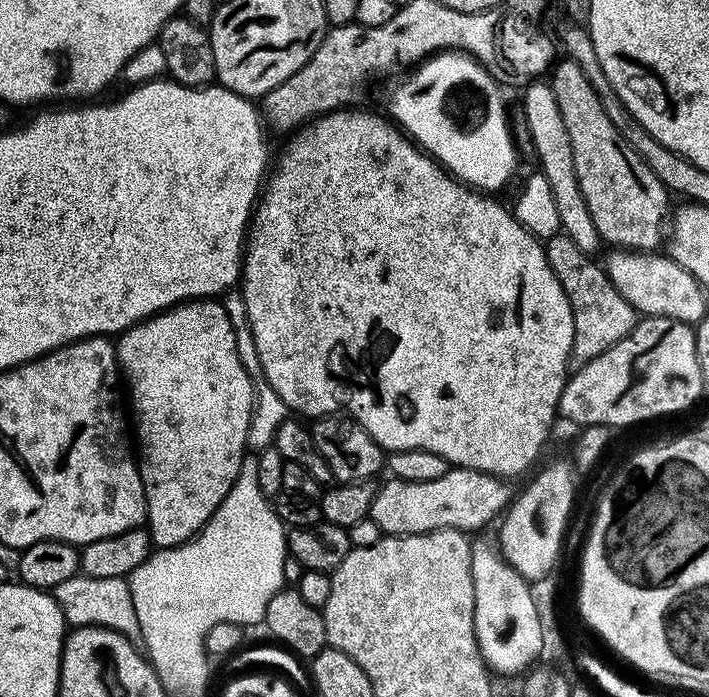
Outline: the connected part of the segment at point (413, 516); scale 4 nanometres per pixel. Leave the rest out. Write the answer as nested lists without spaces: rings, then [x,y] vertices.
[[[455,466],[449,467],[442,478],[434,478],[430,482],[388,478],[384,485],[381,483],[377,487],[372,498],[370,519],[381,533],[390,536],[413,536],[439,528],[459,528],[465,534],[472,534],[475,528],[490,523],[492,519],[495,521],[507,509],[514,496],[508,484],[507,479],[488,472]]]

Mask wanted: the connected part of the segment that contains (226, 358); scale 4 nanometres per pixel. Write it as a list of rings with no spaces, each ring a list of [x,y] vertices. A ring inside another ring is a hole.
[[[205,298],[202,300],[190,300],[182,304],[177,304],[174,308],[169,308],[160,312],[156,316],[151,316],[149,320],[143,320],[141,324],[136,324],[119,337],[115,345],[116,359],[123,375],[132,383],[132,404],[136,407],[136,436],[140,439],[140,448],[144,451],[144,464],[139,465],[140,477],[144,480],[144,497],[148,503],[148,515],[146,517],[146,531],[151,543],[157,549],[176,548],[180,544],[185,544],[192,539],[196,533],[201,532],[205,524],[214,514],[214,510],[226,498],[226,494],[234,486],[236,481],[235,472],[240,468],[240,457],[245,455],[246,445],[244,439],[250,426],[250,418],[254,407],[254,380],[248,375],[248,371],[242,366],[238,358],[236,349],[236,332],[231,325],[230,318],[224,309],[223,303],[216,298]],[[228,464],[228,476],[220,476],[224,472],[224,467]]]

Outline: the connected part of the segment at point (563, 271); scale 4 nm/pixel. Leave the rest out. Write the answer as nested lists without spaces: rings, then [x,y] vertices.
[[[557,234],[543,241],[544,253],[570,302],[574,318],[574,342],[572,343],[572,360],[577,365],[598,358],[610,346],[622,342],[633,332],[638,323],[638,313],[614,286],[603,267],[596,265],[597,257],[586,253],[574,242],[574,238]]]

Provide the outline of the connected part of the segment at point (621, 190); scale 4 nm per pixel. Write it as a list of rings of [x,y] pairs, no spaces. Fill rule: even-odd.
[[[567,58],[561,61],[551,69],[550,83],[570,134],[574,172],[578,174],[582,196],[601,241],[620,250],[656,252],[659,244],[661,247],[666,240],[670,193],[654,170],[650,170],[650,166],[646,166],[644,159],[632,149],[630,142],[614,130],[614,122],[610,122],[606,110],[602,110],[602,102],[598,102],[598,94],[594,86],[590,86],[582,66]]]

